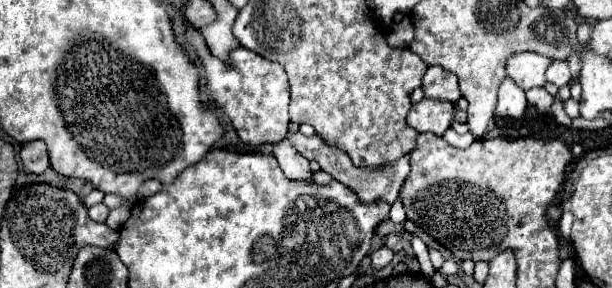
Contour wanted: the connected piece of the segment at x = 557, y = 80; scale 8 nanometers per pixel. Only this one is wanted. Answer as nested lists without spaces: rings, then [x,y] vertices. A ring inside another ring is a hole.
[[[553,61],[549,65],[549,69],[547,69],[547,81],[549,83],[555,83],[557,87],[567,85],[567,81],[569,81],[569,67],[567,67],[567,63]]]

